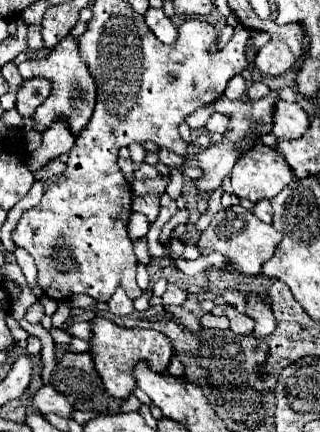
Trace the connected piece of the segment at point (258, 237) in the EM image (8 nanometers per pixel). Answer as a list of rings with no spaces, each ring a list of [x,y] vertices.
[[[232,206],[226,210],[220,210],[210,226],[200,234],[198,250],[202,256],[208,256],[212,252],[218,252],[226,258],[224,272],[234,272],[238,276],[258,276],[262,264],[274,254],[274,246],[278,246],[278,240],[282,240],[282,234],[272,226],[260,222],[252,212],[244,210],[242,206]]]

